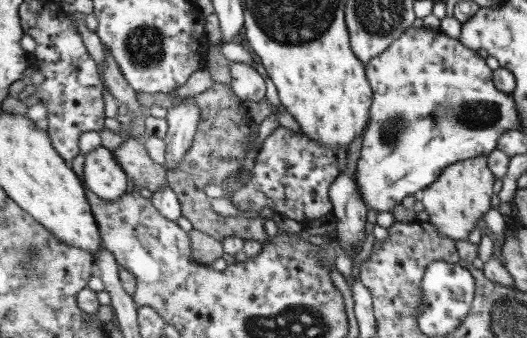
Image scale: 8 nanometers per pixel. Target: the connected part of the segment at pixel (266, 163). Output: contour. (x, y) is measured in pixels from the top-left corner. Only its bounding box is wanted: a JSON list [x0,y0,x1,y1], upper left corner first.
[232,126,340,222]

